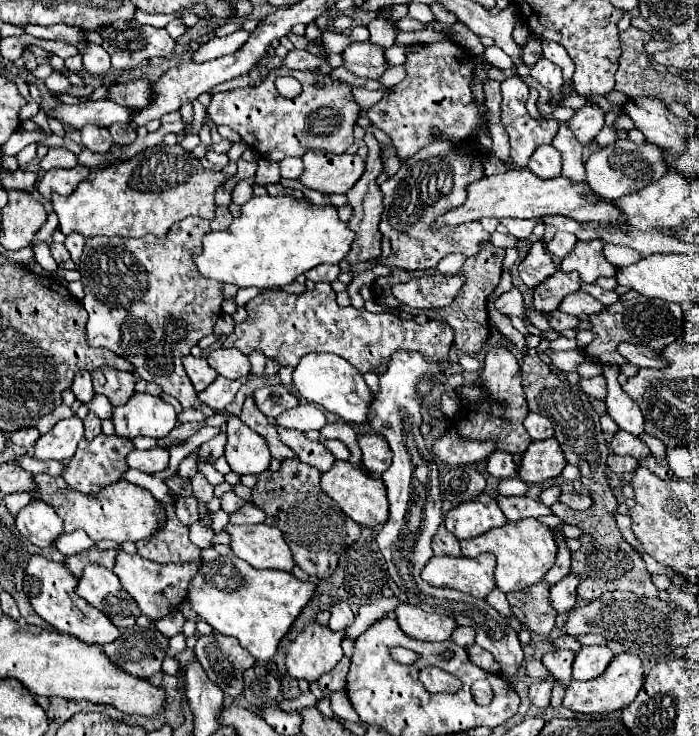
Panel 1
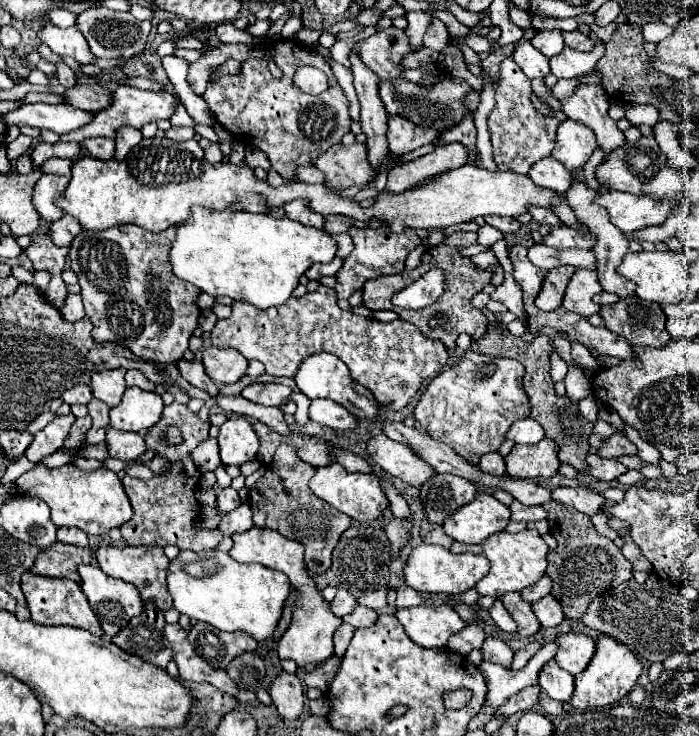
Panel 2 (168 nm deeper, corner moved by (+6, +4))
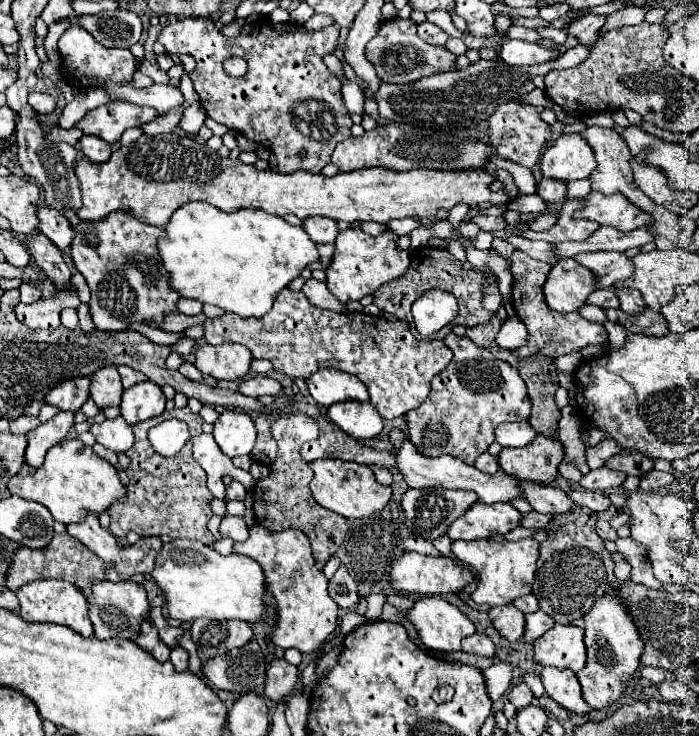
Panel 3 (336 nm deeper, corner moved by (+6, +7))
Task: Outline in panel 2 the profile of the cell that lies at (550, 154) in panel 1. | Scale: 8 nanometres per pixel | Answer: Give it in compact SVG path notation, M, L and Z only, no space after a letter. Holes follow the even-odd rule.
M551 156L547 160L539 160L539 164L531 168L529 178L541 188L551 188L559 194L565 194L573 182L571 172L567 172L567 168L563 168L563 164L555 162Z

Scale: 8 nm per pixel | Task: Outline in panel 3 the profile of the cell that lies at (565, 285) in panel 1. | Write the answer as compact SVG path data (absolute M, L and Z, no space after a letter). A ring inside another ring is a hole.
M575 259L559 261L551 267L543 285L545 301L555 311L577 311L595 289L595 277Z

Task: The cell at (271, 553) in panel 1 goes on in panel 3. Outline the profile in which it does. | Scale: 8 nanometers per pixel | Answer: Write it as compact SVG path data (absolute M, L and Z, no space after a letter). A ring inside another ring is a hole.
M253 525L249 529L249 539L243 543L233 543L233 551L255 559L265 573L267 589L277 601L277 625L273 631L273 643L281 649L299 649L301 653L315 653L321 649L325 639L335 633L339 607L329 597L329 579L317 569L311 557L309 537L299 529L267 531L265 527Z

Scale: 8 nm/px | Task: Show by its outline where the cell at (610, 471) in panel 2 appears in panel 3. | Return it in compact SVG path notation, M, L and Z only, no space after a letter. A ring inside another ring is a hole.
M603 465L603 467L591 469L587 475L583 475L583 479L579 483L583 489L589 489L589 491L609 491L609 489L619 487L625 479L627 479L627 475L623 471L607 469Z

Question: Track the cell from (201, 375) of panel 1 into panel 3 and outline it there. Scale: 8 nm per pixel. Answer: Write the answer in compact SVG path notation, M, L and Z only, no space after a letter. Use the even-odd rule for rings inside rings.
M183 363L181 367L179 367L179 373L183 373L185 377L189 377L189 379L193 379L193 381L199 381L199 383L207 383L207 385L211 385L211 387L215 387L217 385L217 379L213 379L211 375L205 375L205 373L201 373L193 363Z

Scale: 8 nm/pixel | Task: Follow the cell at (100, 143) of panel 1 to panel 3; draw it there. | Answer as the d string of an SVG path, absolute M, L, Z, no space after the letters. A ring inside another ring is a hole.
M83 135L79 145L83 155L93 163L105 163L111 157L111 145L107 145L107 141L99 141L99 137Z

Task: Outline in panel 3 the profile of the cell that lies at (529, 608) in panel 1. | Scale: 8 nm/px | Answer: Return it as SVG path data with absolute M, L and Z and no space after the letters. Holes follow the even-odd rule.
M515 605L491 607L489 615L491 615L495 629L507 641L519 641L523 637L523 633L525 633L525 613L521 609L517 609Z

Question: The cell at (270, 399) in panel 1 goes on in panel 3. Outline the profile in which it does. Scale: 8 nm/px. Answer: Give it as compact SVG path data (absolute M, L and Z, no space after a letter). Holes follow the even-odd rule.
M253 375L239 383L239 391L247 397L263 397L263 395L277 395L281 391L281 385L271 377Z

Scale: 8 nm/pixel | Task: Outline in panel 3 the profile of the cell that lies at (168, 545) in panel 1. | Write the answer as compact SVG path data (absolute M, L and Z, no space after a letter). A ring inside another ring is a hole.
M175 407L171 411L161 413L159 417L147 419L133 427L135 443L133 443L133 449L129 449L129 453L127 453L131 457L131 465L125 469L125 473L129 475L127 497L125 497L125 501L111 505L111 509L109 509L111 533L119 541L123 541L129 531L135 531L139 537L169 535L171 539L185 537L185 539L195 539L195 541L213 545L215 535L207 529L207 523L213 517L213 513L209 509L209 501L213 499L213 495L209 493L209 489L205 485L207 475L203 473L199 463L195 463L195 459L191 455L191 441L175 457L163 457L163 455L155 453L155 449L151 447L151 443L147 439L147 431L155 425L155 421L165 421L171 417L183 419L189 425L191 435L201 433L203 419L201 419L201 415L191 413L189 407L183 407L183 409Z

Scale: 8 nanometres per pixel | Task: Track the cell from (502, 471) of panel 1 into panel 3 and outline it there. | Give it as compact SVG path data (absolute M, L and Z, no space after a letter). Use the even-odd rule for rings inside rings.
M485 451L481 457L477 457L475 467L477 467L479 471L483 471L483 473L489 473L489 475L493 475L493 473L499 471L499 463L497 463L497 459L495 459L493 455L489 455L487 451Z

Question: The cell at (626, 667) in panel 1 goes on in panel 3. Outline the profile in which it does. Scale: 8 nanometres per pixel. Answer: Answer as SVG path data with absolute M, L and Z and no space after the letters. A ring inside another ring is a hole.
M607 591L603 597L597 597L591 611L583 619L587 665L577 673L577 677L583 689L583 701L591 709L605 709L621 697L621 693L633 679L633 673L637 671L641 661L639 657L643 653L643 643L639 639L637 627L629 619L623 605L611 597L611 591Z

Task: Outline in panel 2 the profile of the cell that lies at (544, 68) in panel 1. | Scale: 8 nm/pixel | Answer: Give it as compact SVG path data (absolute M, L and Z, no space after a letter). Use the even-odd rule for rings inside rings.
M519 42L513 50L513 60L529 78L545 78L549 74L549 58L543 56L531 42Z

